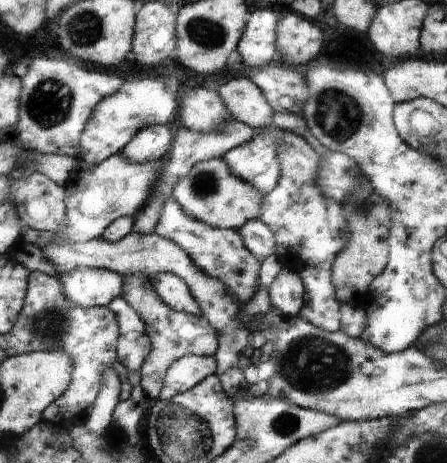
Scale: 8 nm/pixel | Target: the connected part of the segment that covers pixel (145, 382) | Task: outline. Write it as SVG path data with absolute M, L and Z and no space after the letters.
M145 275L125 276L125 288L121 296L141 317L146 326L145 332L150 338L152 349L139 374L141 374L140 386L148 395L150 402L154 402L164 388L164 378L169 366L185 355L214 356L218 349L218 334L202 314L199 317L193 316L167 306L152 287L150 279Z

